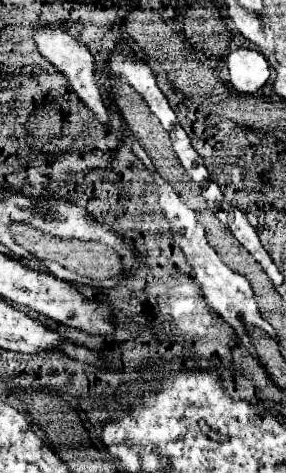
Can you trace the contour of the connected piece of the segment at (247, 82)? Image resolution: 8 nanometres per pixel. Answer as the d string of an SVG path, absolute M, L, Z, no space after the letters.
M236 49L228 55L230 85L238 93L256 93L270 77L270 67L262 53L252 49Z

